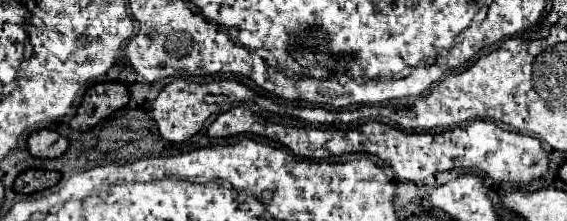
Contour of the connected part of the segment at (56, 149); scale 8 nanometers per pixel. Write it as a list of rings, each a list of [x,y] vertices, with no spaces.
[[[36,130],[28,138],[28,150],[32,156],[42,158],[58,158],[70,146],[70,140],[56,130]]]

